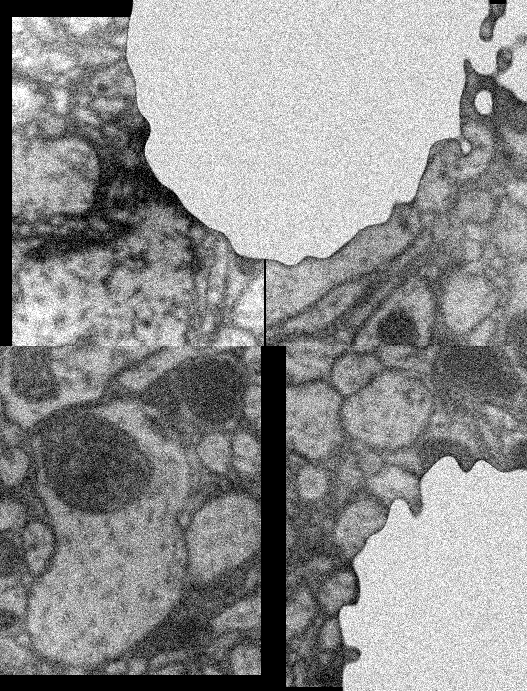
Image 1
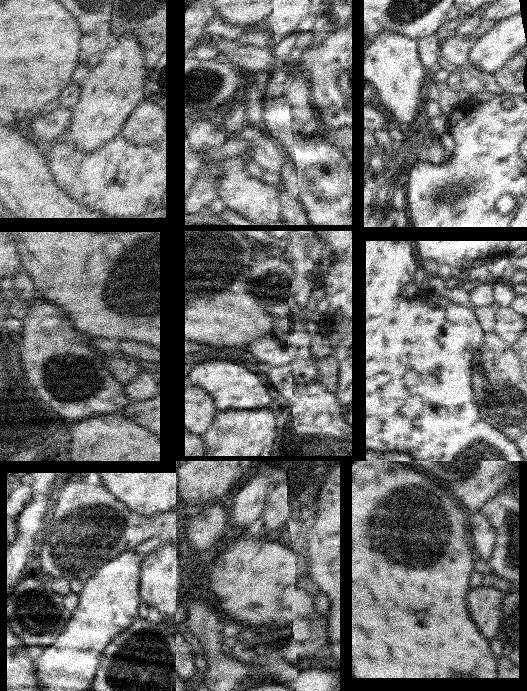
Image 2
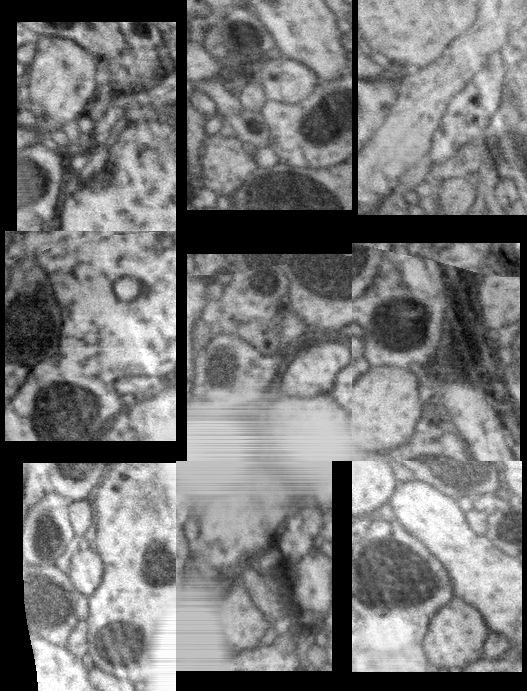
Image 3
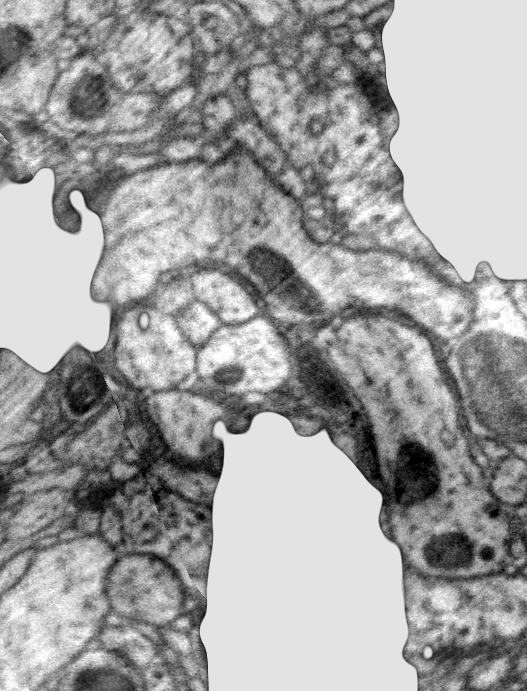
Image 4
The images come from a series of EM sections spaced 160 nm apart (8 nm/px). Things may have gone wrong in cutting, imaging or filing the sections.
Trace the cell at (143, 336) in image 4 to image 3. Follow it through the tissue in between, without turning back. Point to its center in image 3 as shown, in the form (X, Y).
(379, 413)

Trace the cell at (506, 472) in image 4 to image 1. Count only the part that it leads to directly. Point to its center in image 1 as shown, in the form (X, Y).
(39, 541)

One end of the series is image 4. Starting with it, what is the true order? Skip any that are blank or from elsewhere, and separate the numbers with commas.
4, 3, 2, 1

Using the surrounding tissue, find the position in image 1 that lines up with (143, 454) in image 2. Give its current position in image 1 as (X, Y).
(369, 397)

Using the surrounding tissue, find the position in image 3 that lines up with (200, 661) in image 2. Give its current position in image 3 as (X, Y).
(300, 589)

